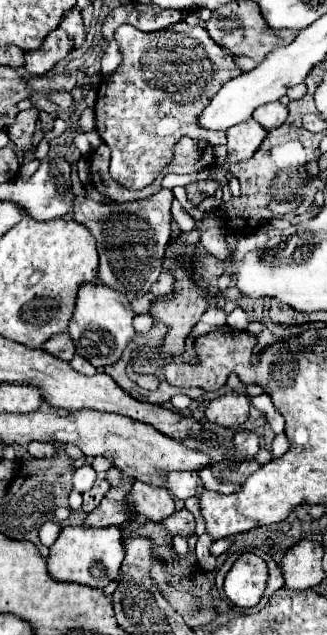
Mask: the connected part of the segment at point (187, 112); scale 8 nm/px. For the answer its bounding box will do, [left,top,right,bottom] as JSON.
[95,21,241,189]

